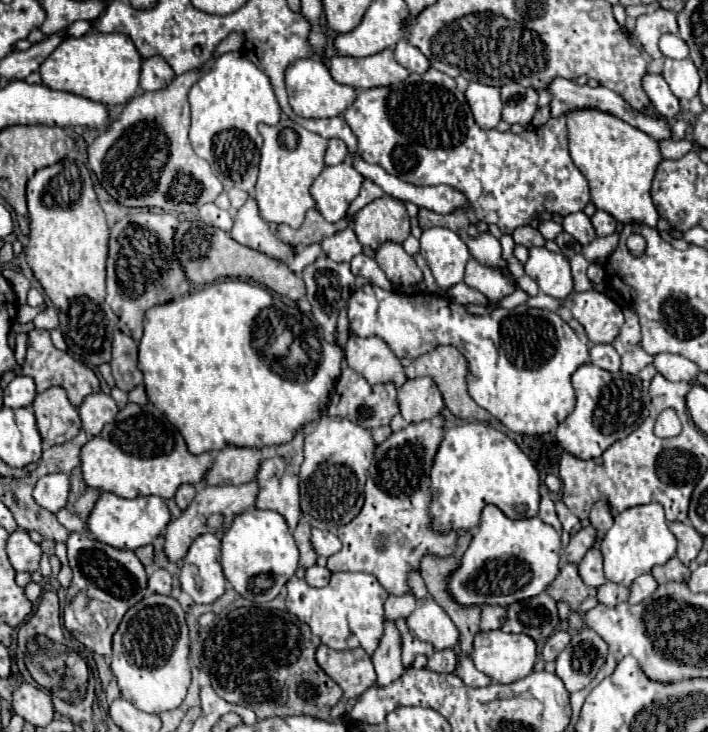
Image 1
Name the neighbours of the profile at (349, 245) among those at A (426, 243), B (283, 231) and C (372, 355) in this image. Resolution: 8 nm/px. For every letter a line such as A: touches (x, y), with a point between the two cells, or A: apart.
A: apart
B: touches (335, 233)
C: apart

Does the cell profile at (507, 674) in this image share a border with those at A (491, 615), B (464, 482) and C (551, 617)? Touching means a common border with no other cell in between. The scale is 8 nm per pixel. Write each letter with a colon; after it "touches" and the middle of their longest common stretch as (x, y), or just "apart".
A: touches (490, 629)
B: apart
C: touches (521, 633)

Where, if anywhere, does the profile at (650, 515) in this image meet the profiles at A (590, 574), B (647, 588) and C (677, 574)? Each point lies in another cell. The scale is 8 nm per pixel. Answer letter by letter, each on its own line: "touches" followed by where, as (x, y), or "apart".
A: touches (602, 563)
B: touches (638, 577)
C: touches (662, 563)

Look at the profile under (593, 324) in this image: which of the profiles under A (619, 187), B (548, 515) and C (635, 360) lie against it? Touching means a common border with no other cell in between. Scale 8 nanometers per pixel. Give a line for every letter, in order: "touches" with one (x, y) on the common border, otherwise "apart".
A: apart
B: apart
C: touches (622, 325)

